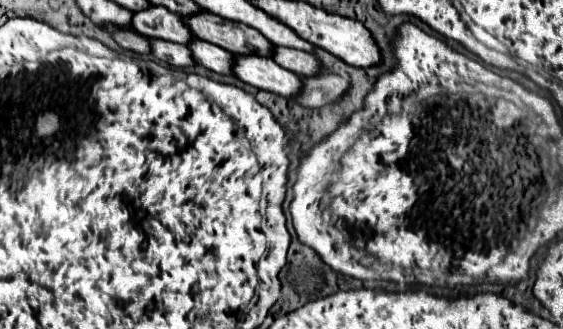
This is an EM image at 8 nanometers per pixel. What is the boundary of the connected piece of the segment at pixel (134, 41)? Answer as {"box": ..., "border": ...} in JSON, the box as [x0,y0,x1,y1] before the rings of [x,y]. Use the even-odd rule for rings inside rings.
{"box":[114,32,150,54],"border":[[[114,32],[114,40],[124,48],[124,50],[132,50],[136,54],[150,54],[150,42],[146,36],[132,32]]]}

